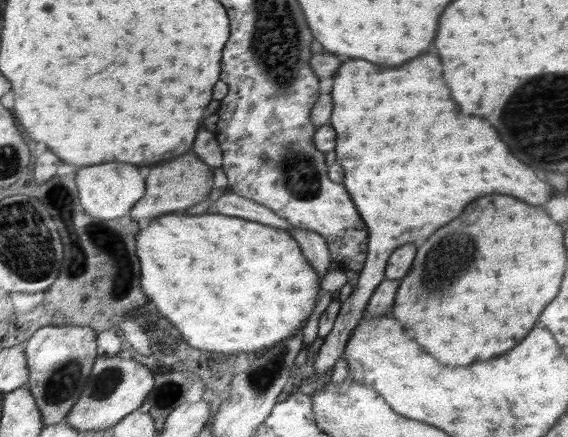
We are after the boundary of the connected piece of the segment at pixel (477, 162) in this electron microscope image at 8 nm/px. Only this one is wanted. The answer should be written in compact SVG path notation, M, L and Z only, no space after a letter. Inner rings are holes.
M434 54L416 56L400 68L384 68L374 76L374 64L366 60L348 60L340 66L340 72L334 76L332 88L332 126L336 130L336 162L344 168L344 186L352 196L362 220L368 228L368 251L364 268L358 276L358 283L351 295L341 303L339 313L330 333L314 361L316 376L333 372L338 359L345 352L351 332L363 318L372 293L385 280L385 269L395 248L406 242L424 240L434 234L440 226L456 218L462 208L478 196L484 194L510 194L528 204L540 206L552 196L552 186L538 180L534 172L528 170L518 158L510 156L508 146L500 140L498 132L484 118L468 118L460 112L456 102L450 98L450 90L442 80L442 64ZM424 120L430 120L430 126L420 126Z

